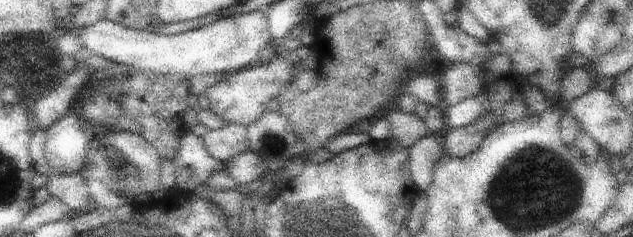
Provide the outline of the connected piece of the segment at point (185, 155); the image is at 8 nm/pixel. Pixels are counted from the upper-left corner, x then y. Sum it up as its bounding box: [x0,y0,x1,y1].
[173,132,223,192]

